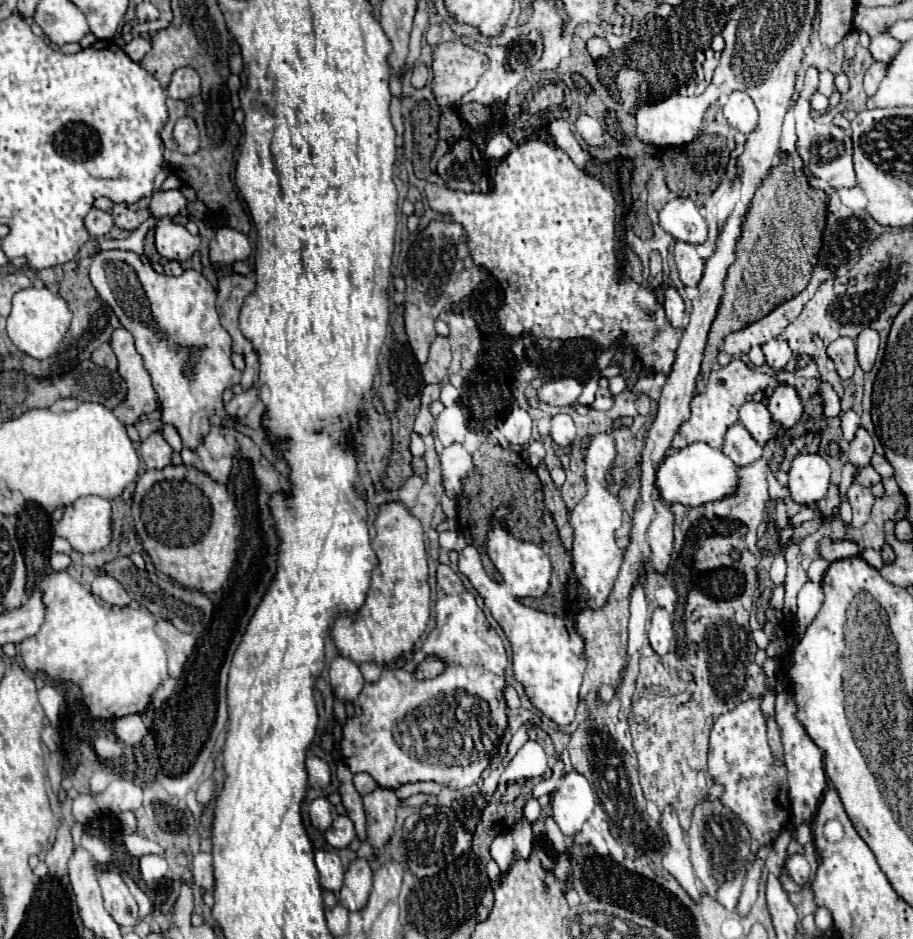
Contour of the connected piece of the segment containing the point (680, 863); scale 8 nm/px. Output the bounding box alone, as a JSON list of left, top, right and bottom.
[660,805,702,901]

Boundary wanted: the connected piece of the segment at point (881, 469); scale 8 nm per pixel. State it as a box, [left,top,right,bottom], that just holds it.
[870,453,894,479]

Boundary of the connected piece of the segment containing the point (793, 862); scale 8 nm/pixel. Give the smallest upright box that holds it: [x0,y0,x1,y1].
[782,853,810,887]

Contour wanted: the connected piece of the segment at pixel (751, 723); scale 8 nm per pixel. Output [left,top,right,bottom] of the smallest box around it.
[708,699,788,855]

